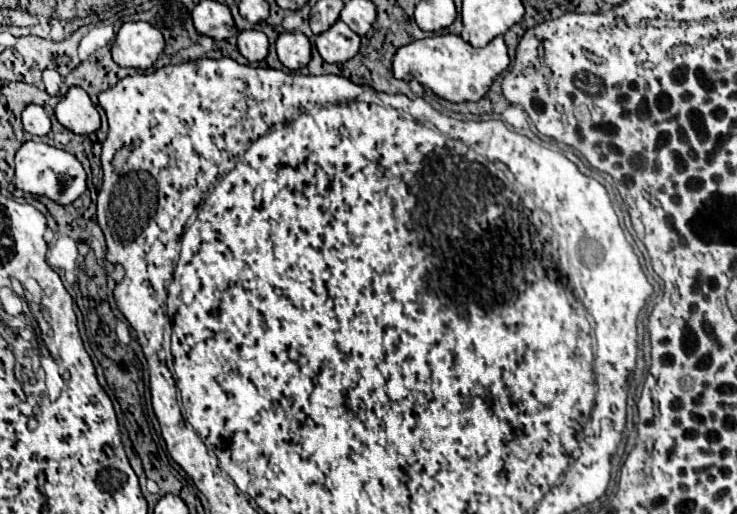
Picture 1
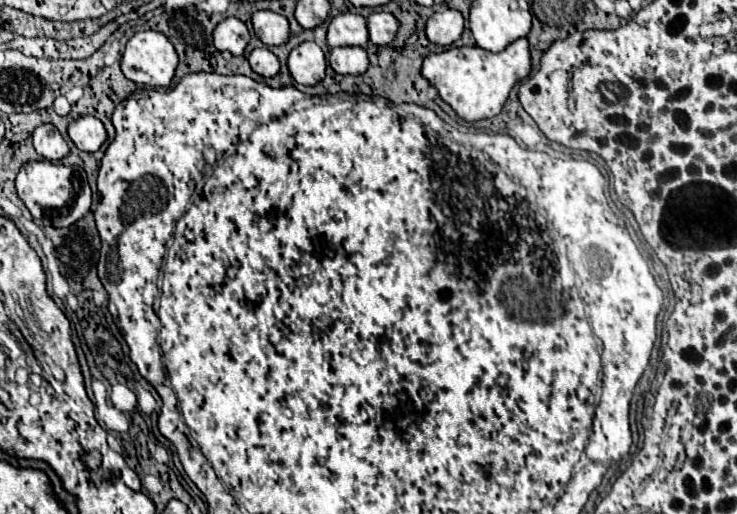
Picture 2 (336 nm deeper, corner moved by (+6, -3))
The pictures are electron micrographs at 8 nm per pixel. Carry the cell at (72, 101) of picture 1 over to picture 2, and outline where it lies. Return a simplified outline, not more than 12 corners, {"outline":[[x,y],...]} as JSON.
{"outline":[[92,115],[72,121],[68,135],[86,153],[96,153],[108,137]]}

